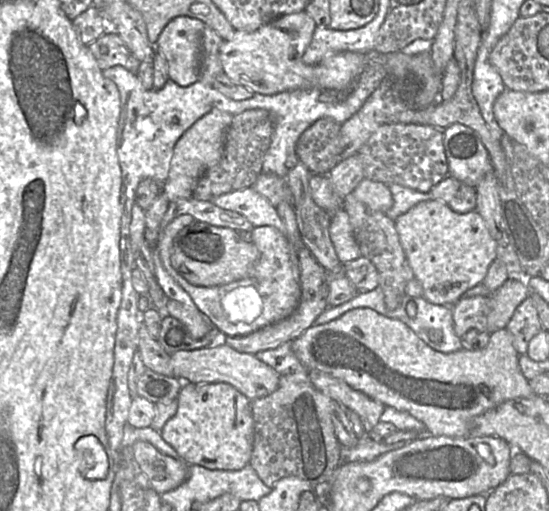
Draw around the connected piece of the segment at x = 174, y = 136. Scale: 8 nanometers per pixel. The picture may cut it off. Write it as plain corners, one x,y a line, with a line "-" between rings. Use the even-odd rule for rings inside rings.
116,65
103,71
103,75
118,87
121,101
117,153
122,171
121,186
121,255
129,245
128,232
132,220
132,207
139,183
152,178
163,184
169,174
174,146
182,135
202,116
210,112
219,101
214,100
214,86
198,80
191,85
181,86
171,80
159,89
145,89
137,74

